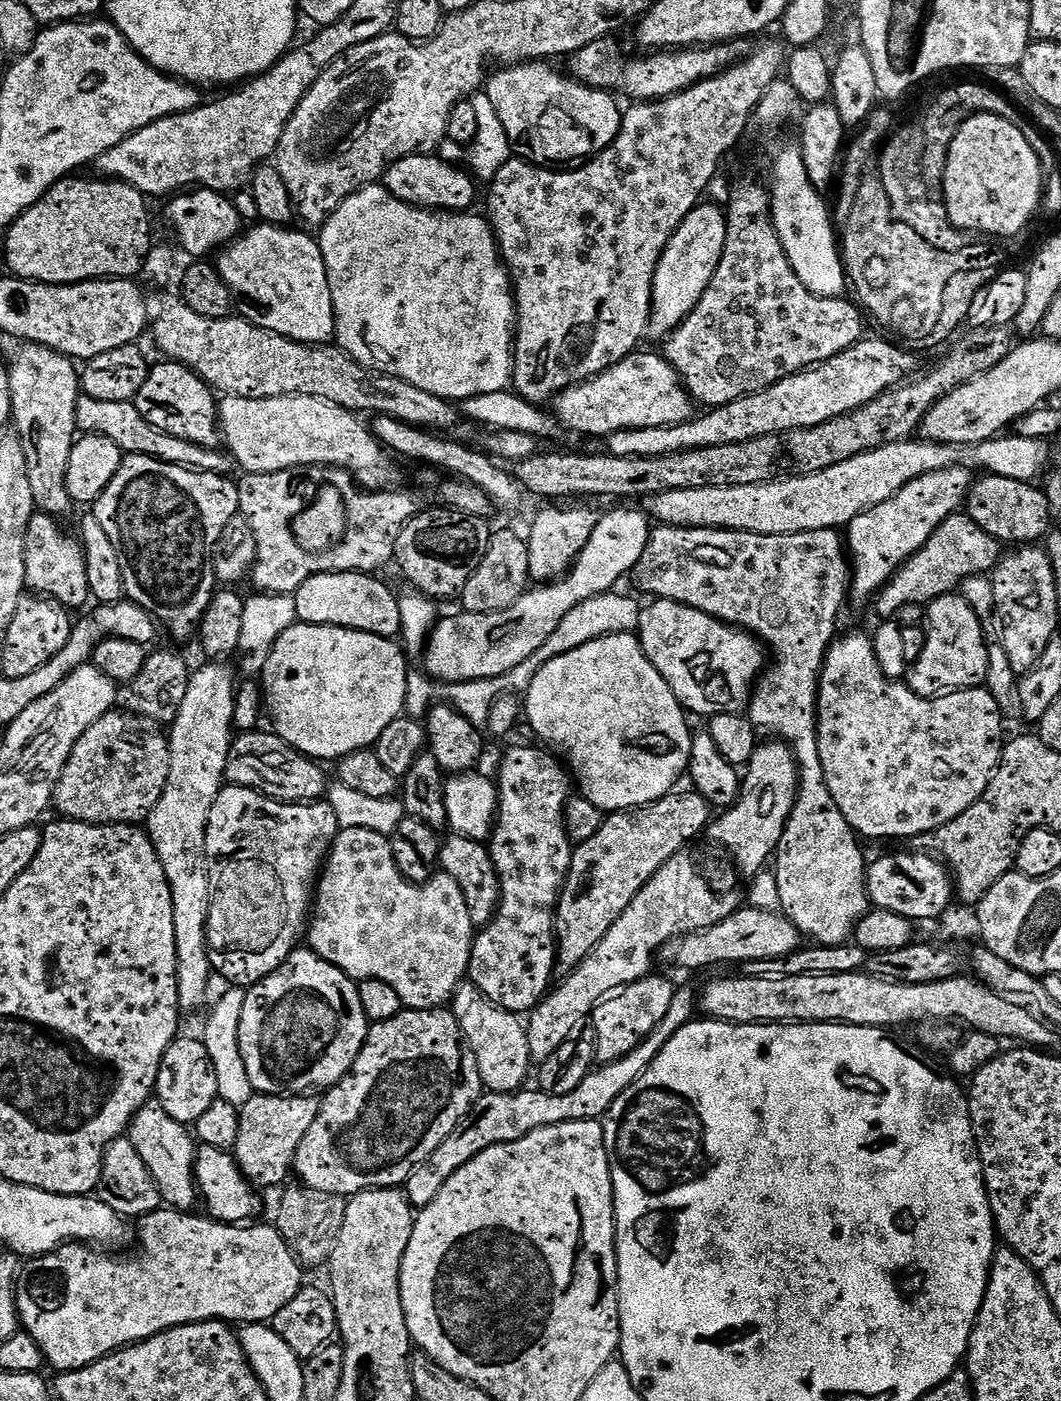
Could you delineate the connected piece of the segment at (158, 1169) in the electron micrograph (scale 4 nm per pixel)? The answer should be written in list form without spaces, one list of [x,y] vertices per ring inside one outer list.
[[[149,1102],[138,1110],[126,1136],[132,1141],[134,1150],[138,1150],[138,1154],[146,1162],[160,1191],[161,1201],[177,1212],[192,1212],[195,1204],[198,1204],[198,1144],[193,1133],[169,1116],[159,1102]]]

